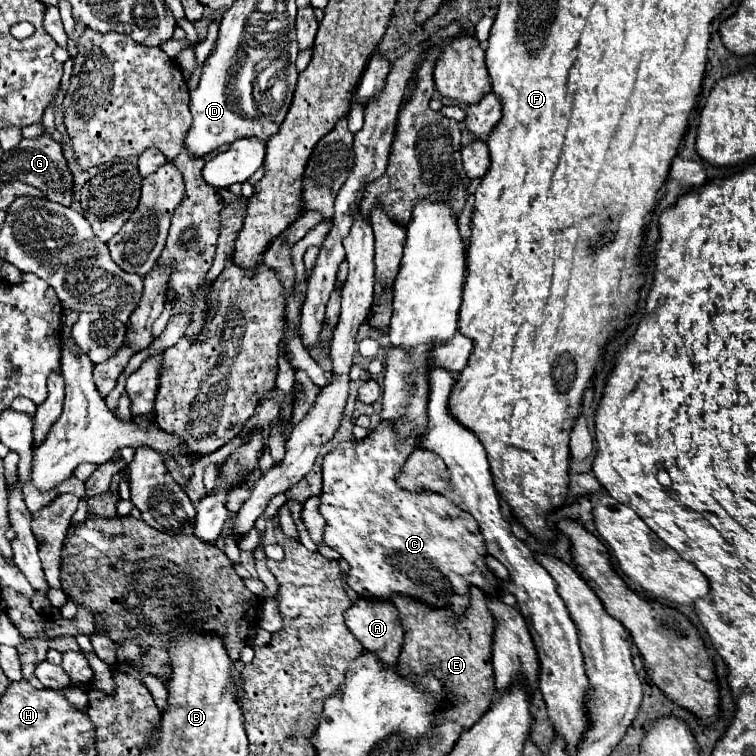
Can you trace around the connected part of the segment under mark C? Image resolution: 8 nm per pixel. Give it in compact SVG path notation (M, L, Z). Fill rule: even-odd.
M381 422L375 432L371 432L367 438L363 440L353 440L353 442L341 442L337 444L337 448L333 452L329 452L323 460L323 494L321 494L321 506L319 506L319 512L321 516L327 520L327 526L325 526L325 534L323 534L323 542L327 542L333 550L337 550L347 562L349 562L349 572L347 572L347 584L351 590L357 592L357 596L363 596L365 600L389 600L393 596L409 596L417 602L423 602L431 608L447 608L451 610L455 616L465 616L467 608L469 608L469 588L471 586L477 586L479 590L483 590L483 594L487 594L487 598L497 598L503 590L503 584L501 580L497 580L497 576L489 570L485 558L487 558L487 546L485 546L485 540L479 532L479 524L475 524L475 520L471 518L469 512L461 510L459 506L455 506L449 498L441 496L441 494L433 494L433 492L403 492L403 488L399 488L395 484L395 474L401 470L401 466L405 464L405 460L409 458L411 452L407 450L413 450L411 448L413 440L405 440L401 446L397 444L397 436L395 436L395 426L393 424L385 424Z

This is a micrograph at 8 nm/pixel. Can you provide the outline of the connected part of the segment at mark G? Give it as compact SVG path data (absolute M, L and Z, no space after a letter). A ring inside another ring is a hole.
M57 93L53 96L53 102L47 106L45 114L43 114L43 124L45 124L45 134L41 138L35 138L35 140L21 140L21 144L9 152L3 154L3 164L1 164L1 182L7 184L9 180L21 180L21 182L27 182L39 190L43 190L47 194L49 200L57 202L57 204L63 204L63 206L71 206L73 204L73 174L71 170L67 168L67 160L63 156L63 150L61 146L51 138L51 134L55 132L55 98Z

